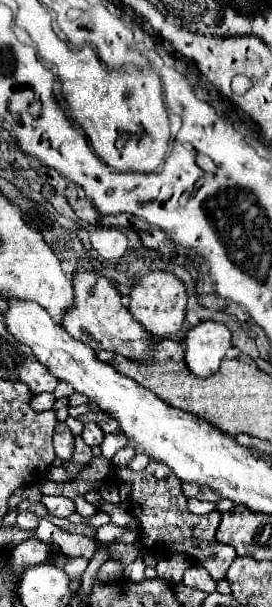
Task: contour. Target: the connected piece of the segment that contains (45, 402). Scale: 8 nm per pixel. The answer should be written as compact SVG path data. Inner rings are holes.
M38 393L38 395L32 397L30 407L32 407L34 411L48 411L48 409L52 409L54 401L56 401L56 397L54 397L52 393Z

